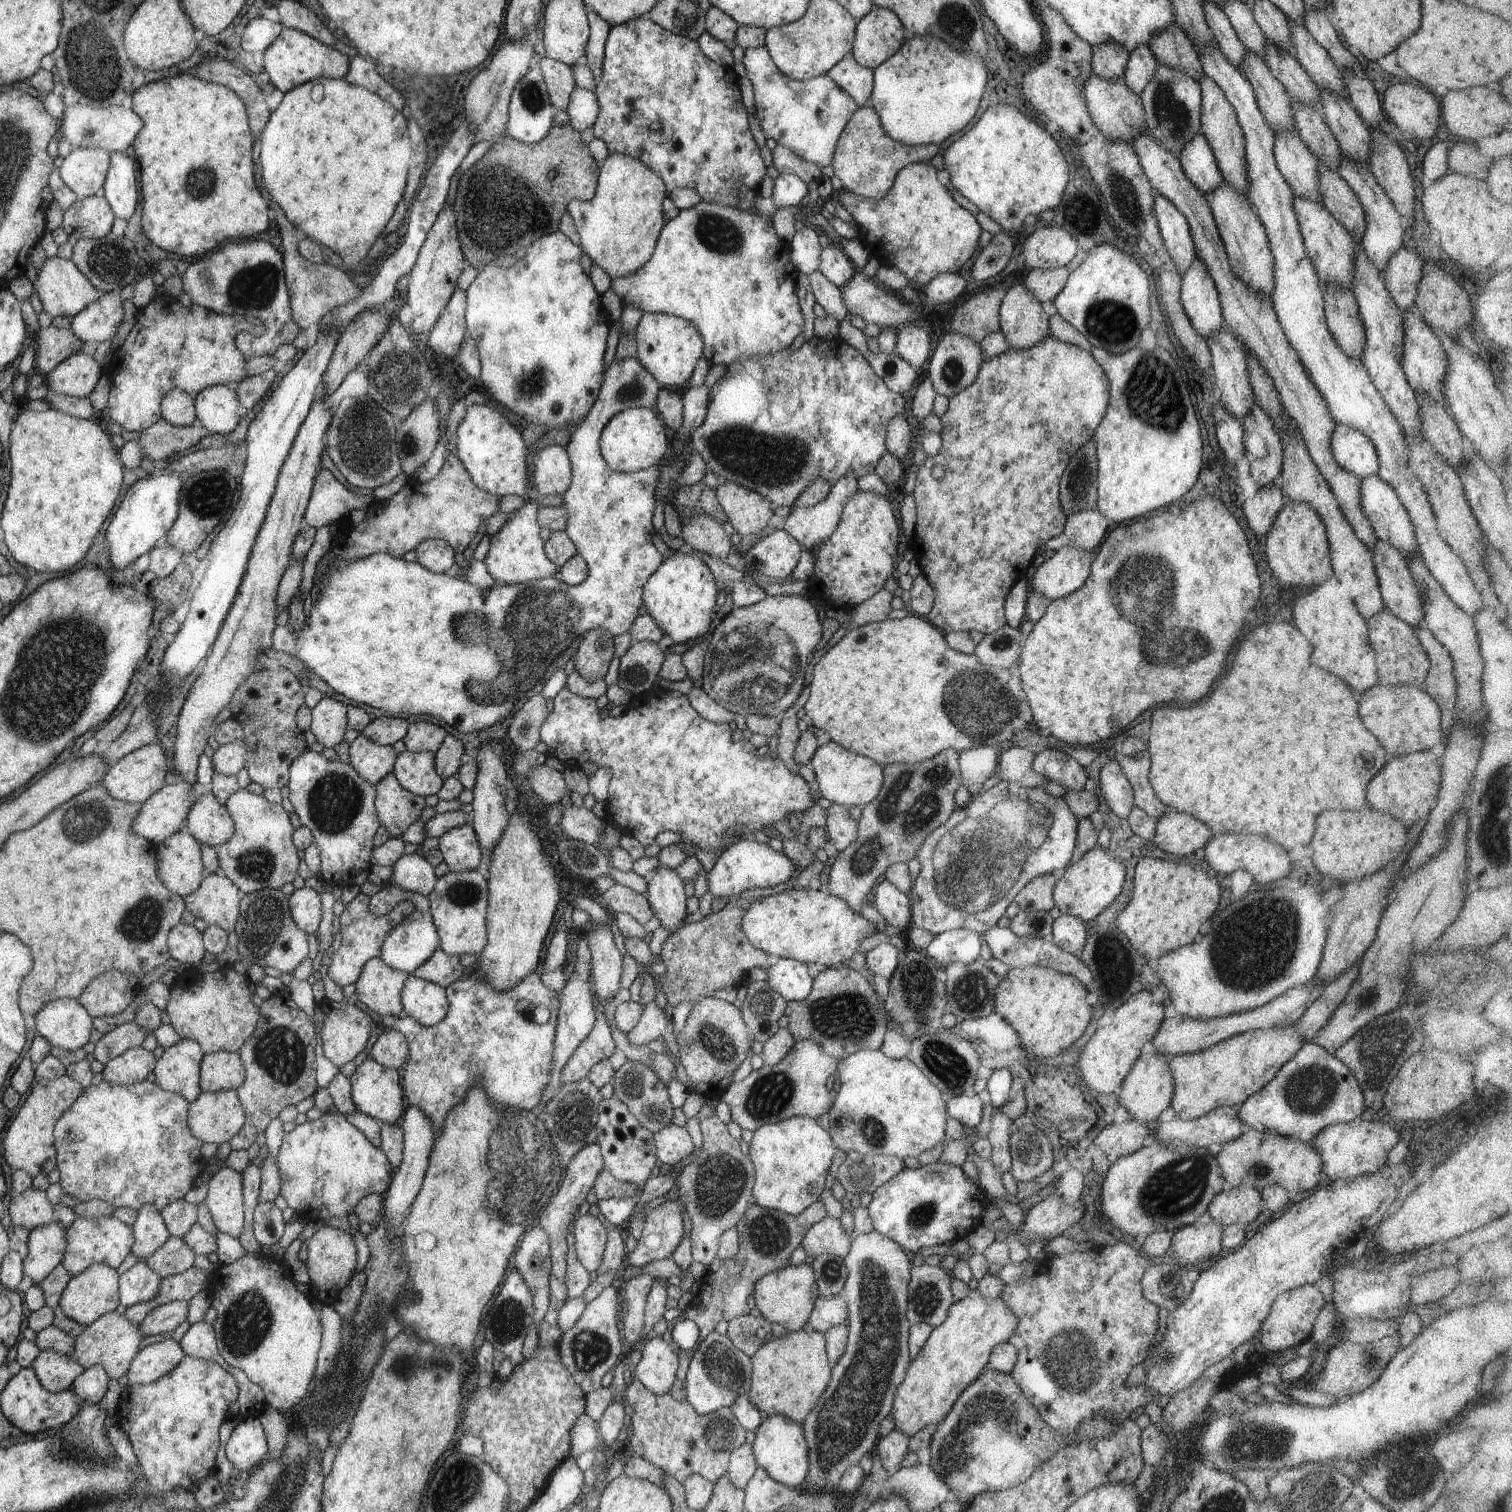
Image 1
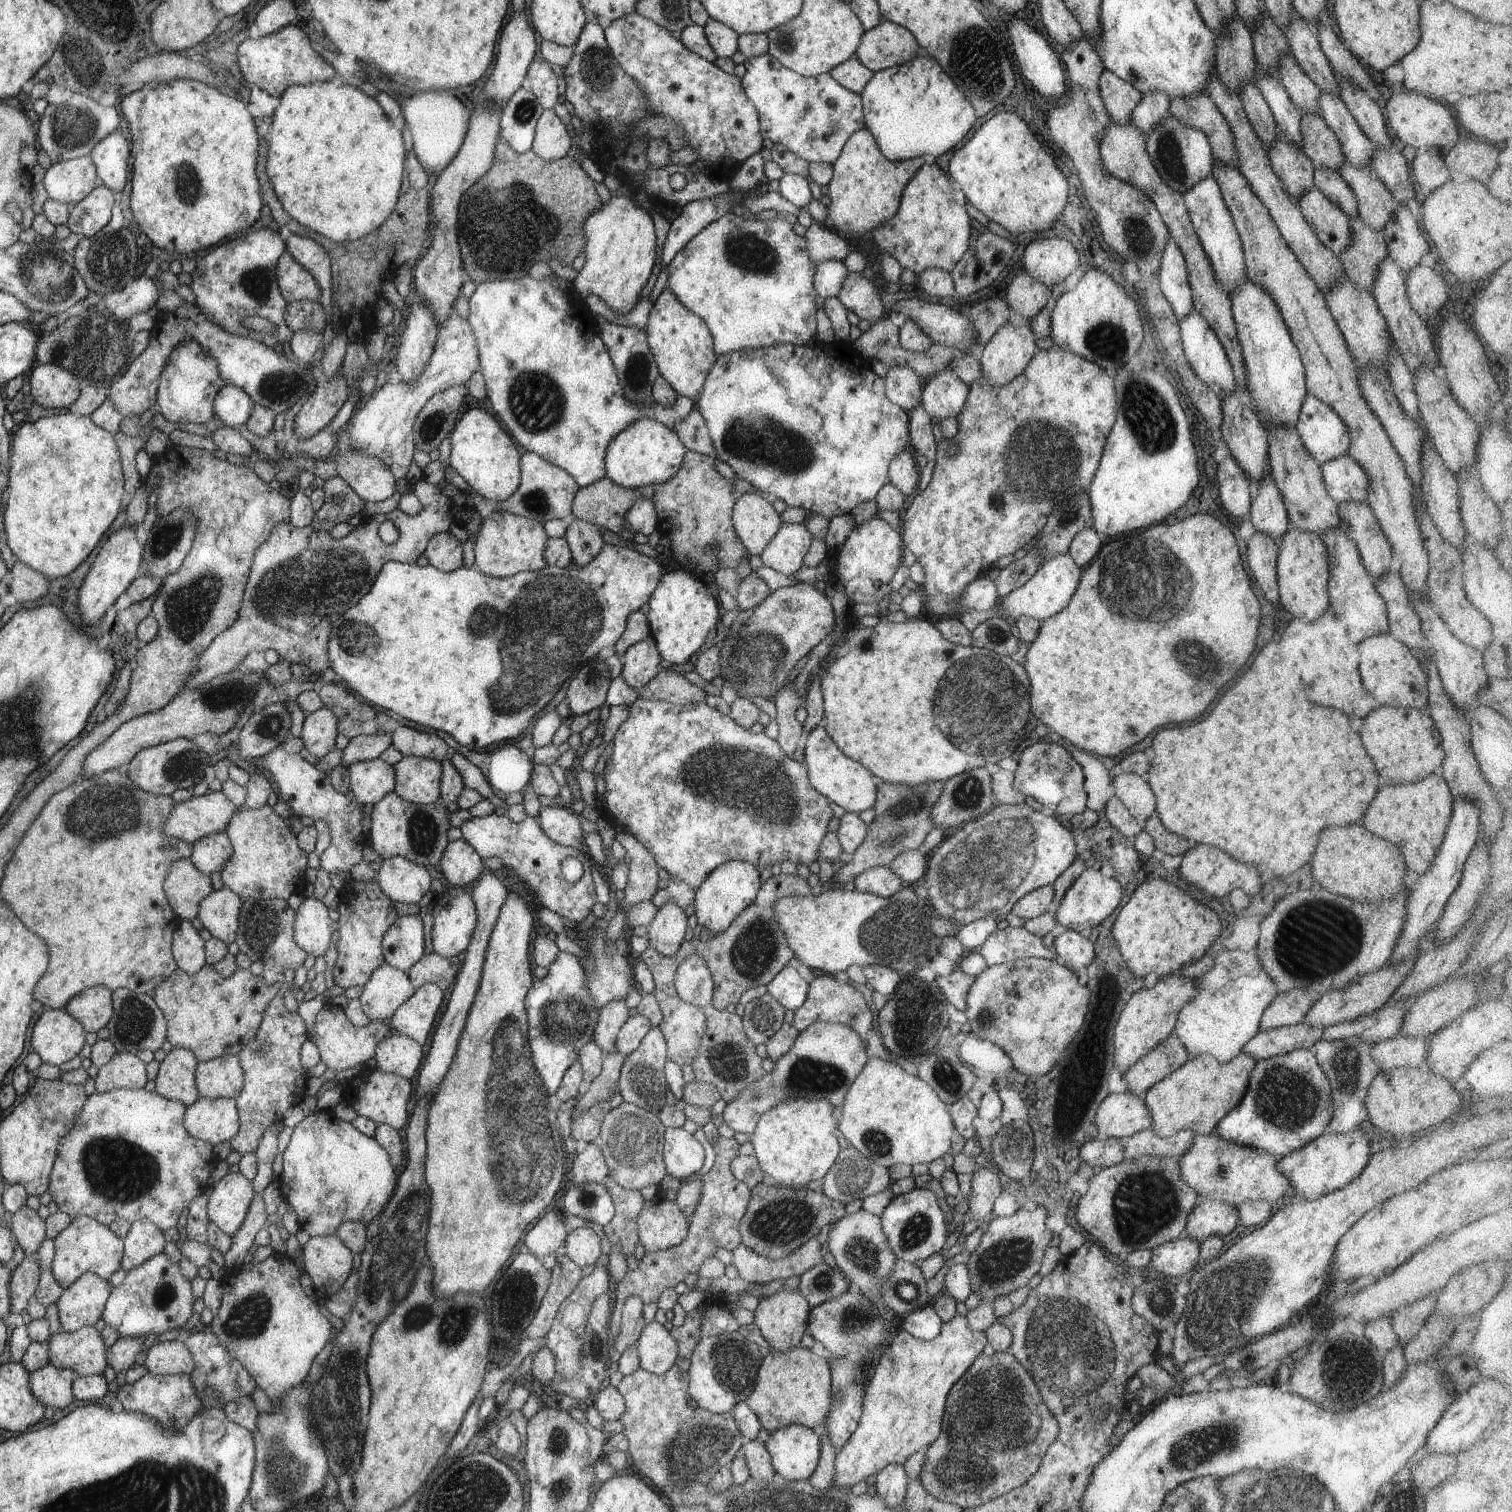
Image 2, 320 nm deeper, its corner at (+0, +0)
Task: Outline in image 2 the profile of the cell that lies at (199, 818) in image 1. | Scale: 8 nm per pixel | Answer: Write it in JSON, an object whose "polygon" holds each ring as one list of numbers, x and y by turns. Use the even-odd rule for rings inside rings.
{"polygon":[[215,833,193,844,190,861,202,872,211,875,221,872,233,859,233,844,226,833]]}

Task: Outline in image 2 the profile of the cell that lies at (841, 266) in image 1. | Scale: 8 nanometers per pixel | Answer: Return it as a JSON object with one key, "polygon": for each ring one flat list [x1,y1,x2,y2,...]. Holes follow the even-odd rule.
{"polygon":[[849,272,839,292,837,300,861,320,874,324,887,315,877,289,862,274]]}

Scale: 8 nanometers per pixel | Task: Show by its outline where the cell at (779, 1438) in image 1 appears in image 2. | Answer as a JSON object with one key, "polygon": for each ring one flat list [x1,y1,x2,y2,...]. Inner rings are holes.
{"polygon":[[789,1425,769,1435,764,1444,775,1473,789,1482,809,1480,816,1471,821,1454,818,1430]]}

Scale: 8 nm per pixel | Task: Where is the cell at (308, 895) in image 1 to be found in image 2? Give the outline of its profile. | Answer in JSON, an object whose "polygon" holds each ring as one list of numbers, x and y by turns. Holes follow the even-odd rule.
{"polygon":[[311,897,302,902,296,914,294,941,314,958,324,957,332,934,332,920,328,916,328,908]]}

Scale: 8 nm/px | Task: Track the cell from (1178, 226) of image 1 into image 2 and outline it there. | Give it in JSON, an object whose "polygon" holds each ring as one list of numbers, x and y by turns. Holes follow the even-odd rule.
{"polygon":[[1169,238,1162,254,1159,288,1178,320,1187,318,1193,310,1193,295,1188,281,1186,258,1172,238]]}

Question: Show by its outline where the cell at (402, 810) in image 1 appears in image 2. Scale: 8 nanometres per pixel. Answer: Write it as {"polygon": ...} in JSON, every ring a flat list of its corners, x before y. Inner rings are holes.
{"polygon":[[396,792,390,793,372,810,372,826,368,833,371,847,384,859,399,855,422,867,436,867,449,847,450,815,451,812,442,802,418,805,398,797]]}

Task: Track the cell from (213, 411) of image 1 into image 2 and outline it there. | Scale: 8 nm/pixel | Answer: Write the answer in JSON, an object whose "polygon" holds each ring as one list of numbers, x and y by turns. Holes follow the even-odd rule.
{"polygon":[[227,384,214,400,214,413,223,425,228,427,240,426,248,422,253,415,253,398,244,389]]}

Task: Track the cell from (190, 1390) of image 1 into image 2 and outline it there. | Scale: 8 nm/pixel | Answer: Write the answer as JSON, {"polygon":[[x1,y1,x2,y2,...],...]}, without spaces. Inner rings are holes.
{"polygon":[[151,1373,142,1376,134,1384,121,1383,117,1391,117,1400,129,1412,140,1412,153,1417,165,1428,183,1429,188,1426,200,1411,201,1400,192,1378,188,1375,154,1375]]}

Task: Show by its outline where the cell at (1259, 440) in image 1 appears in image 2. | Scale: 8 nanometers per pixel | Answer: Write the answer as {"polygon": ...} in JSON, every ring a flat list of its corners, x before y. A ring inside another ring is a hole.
{"polygon":[[1270,472,1260,482,1258,493,1251,505,1250,520,1258,533,1270,536,1274,542,1279,542,1291,525,1281,493]]}

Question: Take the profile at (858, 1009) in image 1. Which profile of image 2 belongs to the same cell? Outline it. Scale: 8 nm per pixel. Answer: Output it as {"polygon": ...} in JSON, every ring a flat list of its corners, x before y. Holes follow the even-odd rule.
{"polygon":[[817,973,809,983,806,1002,802,1004,801,1008,794,1011,794,1020,791,1024,800,1032,819,1021,844,1024,844,1026,852,1028,862,1038,864,1046,867,1046,868,1036,872,1032,872,1012,868,1008,864,996,858,990,855,990,850,982,840,984,832,975]]}

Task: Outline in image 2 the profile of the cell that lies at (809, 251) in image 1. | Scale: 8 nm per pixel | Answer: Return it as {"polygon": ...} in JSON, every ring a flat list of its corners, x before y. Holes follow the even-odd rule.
{"polygon":[[826,260,816,266,817,272,813,281,815,292,825,300,831,297,837,298,843,281,849,274,846,266,838,260]]}

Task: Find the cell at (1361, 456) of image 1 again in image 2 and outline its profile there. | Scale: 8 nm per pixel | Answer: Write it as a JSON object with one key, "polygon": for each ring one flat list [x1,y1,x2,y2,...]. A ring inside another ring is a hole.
{"polygon":[[1309,393,1303,401,1295,428,1304,449,1320,465,1349,451,1349,433,1340,416]]}

